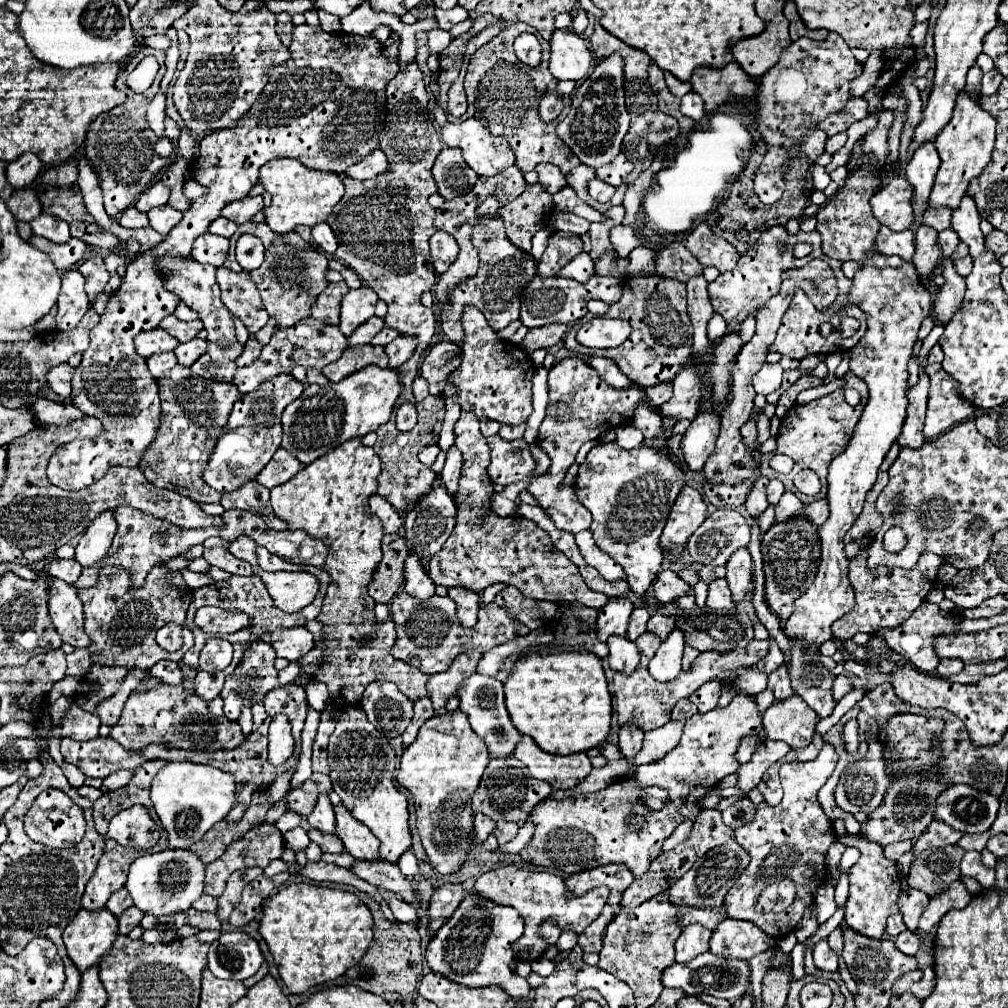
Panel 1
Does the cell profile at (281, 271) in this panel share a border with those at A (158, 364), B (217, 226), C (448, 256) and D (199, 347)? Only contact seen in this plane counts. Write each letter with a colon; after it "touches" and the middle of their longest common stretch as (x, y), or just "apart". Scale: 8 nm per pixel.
A: apart
B: touches (233, 233)
C: apart
D: apart

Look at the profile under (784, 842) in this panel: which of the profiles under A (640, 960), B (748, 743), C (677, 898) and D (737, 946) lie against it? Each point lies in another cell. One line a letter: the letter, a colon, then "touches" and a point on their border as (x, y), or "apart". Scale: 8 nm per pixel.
A: touches (725, 911)
B: apart
C: touches (743, 869)
D: touches (756, 925)

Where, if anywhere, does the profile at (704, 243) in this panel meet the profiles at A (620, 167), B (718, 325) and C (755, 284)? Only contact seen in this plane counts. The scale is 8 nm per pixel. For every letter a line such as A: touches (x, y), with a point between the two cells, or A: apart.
A: apart
B: apart
C: touches (734, 268)

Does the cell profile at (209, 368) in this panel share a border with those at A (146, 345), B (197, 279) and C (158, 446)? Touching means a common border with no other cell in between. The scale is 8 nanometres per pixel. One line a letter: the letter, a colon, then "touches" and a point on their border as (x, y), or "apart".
A: apart
B: touches (222, 344)
C: touches (206, 378)

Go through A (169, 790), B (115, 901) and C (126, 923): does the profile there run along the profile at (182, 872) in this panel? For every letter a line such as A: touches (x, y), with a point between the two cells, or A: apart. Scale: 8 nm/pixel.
A: touches (179, 848)
B: touches (130, 895)
C: touches (139, 909)

